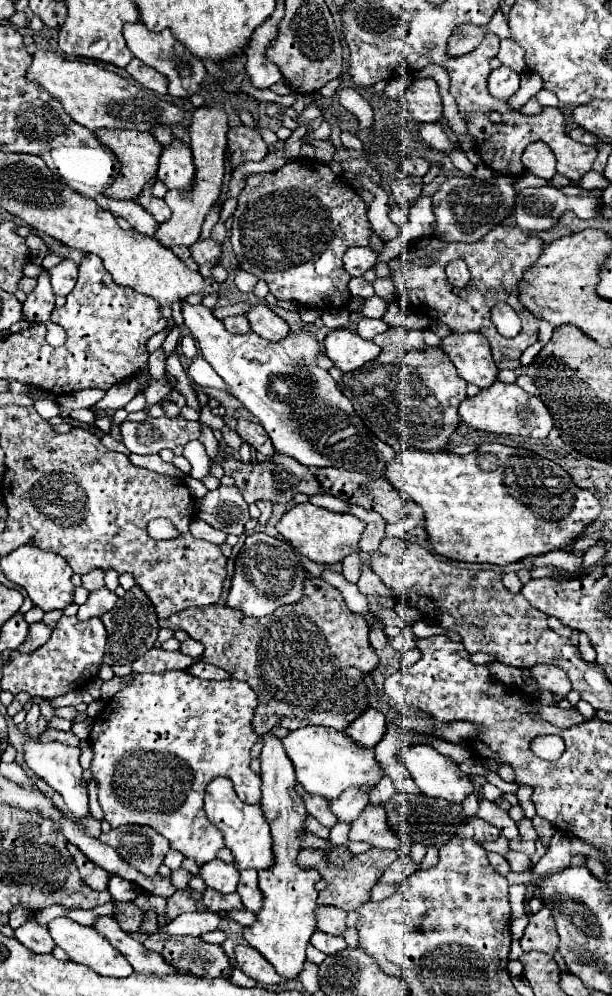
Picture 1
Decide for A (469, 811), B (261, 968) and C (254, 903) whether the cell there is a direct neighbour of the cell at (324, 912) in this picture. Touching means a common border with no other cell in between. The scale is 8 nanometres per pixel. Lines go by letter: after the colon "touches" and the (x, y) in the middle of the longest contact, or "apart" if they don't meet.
A: apart
B: apart
C: apart

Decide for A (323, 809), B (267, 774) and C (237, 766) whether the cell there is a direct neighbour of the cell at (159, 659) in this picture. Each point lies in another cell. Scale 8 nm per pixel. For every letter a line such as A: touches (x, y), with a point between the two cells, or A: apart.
A: apart
B: apart
C: touches (160, 672)

